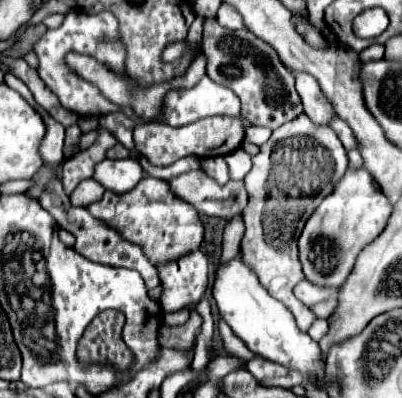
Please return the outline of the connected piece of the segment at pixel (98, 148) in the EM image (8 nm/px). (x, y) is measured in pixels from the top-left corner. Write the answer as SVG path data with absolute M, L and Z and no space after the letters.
M102 130L98 140L90 148L86 148L86 150L78 152L76 156L68 158L62 164L62 186L64 186L64 192L72 194L72 190L84 178L92 178L94 166L106 158L108 148L112 148L114 144L116 144L116 138L108 130Z

